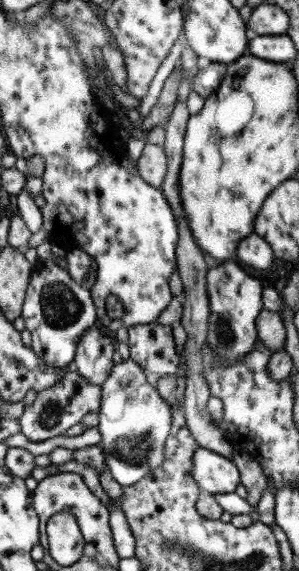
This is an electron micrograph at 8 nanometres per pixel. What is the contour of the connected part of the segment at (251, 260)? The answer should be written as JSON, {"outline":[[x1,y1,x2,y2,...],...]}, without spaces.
{"outline":[[250,233,237,242,235,258,240,264,264,271,271,265,274,256,264,239]]}

